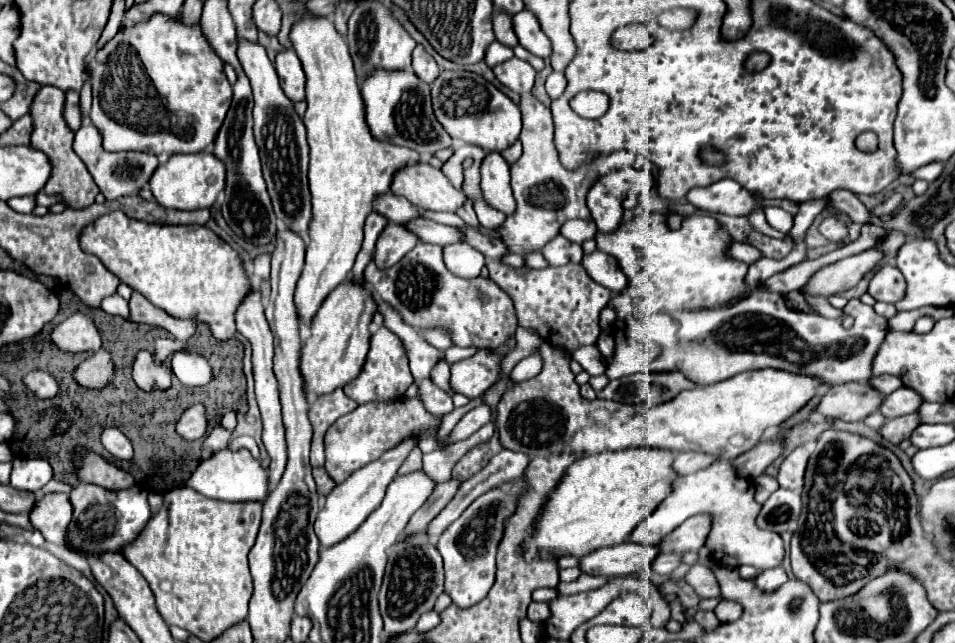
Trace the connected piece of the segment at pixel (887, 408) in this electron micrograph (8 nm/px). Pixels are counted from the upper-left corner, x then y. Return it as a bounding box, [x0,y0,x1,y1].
[880,388,922,420]

